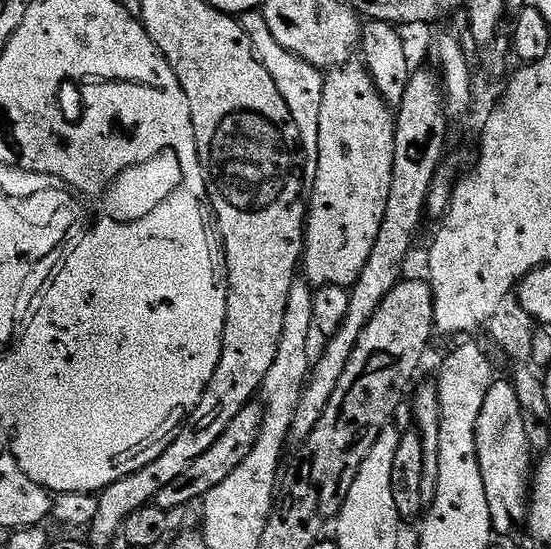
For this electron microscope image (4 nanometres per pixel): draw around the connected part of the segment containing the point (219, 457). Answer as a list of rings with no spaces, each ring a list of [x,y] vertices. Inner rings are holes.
[[[251,401],[246,404],[244,409],[240,409],[240,413],[236,413],[236,417],[232,417],[232,425],[228,425],[228,429],[224,429],[224,433],[220,433],[218,440],[200,457],[196,457],[196,461],[190,463],[189,469],[180,477],[176,477],[176,481],[164,485],[164,489],[158,491],[157,506],[175,509],[174,507],[182,507],[185,503],[192,502],[193,499],[201,500],[209,491],[216,489],[216,485],[220,485],[220,481],[224,481],[224,477],[228,477],[240,466],[244,457],[248,457],[248,453],[252,453],[258,435],[262,431],[264,411],[259,404],[258,407],[256,404],[257,402]]]

